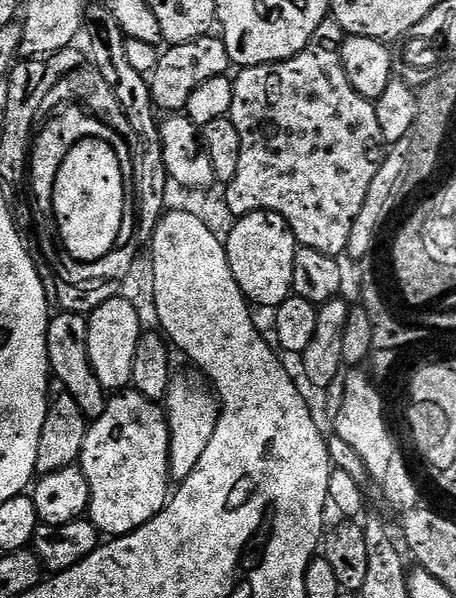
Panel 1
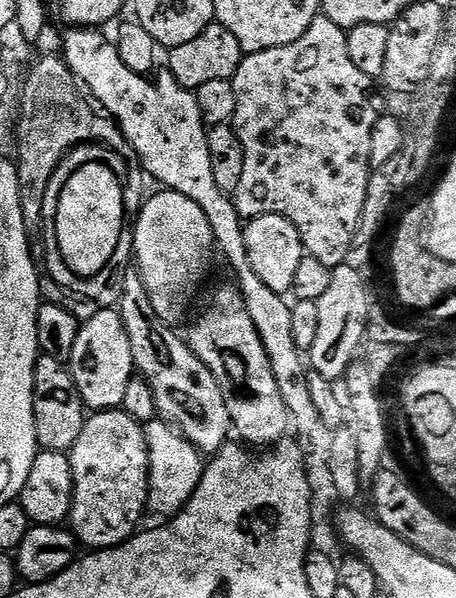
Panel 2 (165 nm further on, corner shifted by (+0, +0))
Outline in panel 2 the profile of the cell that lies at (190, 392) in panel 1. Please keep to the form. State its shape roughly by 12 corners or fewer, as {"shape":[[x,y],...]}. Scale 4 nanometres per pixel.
{"shape":[[147,427],[147,511],[171,518],[202,482],[202,453]]}

